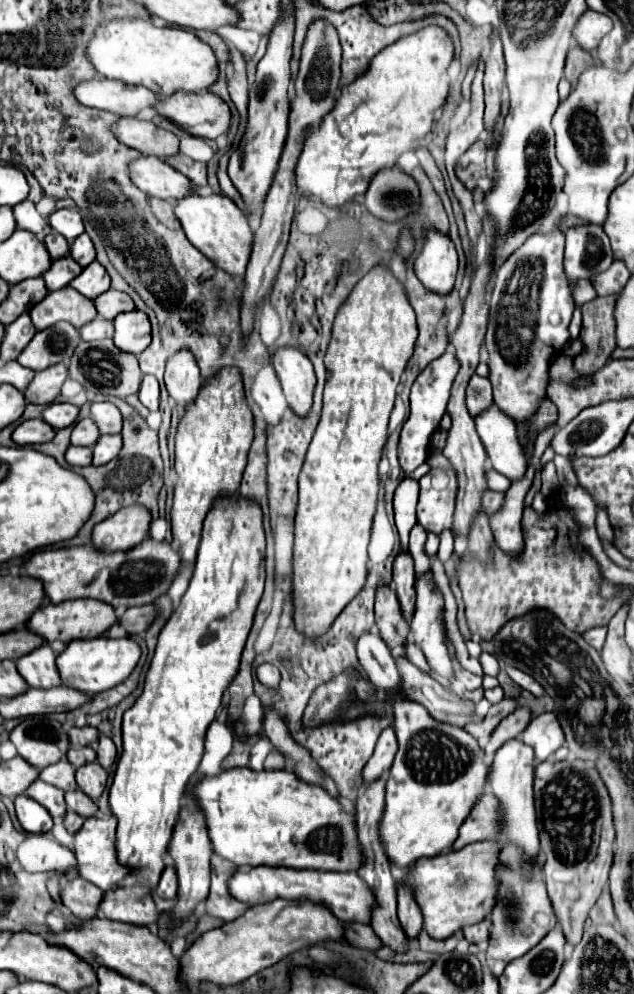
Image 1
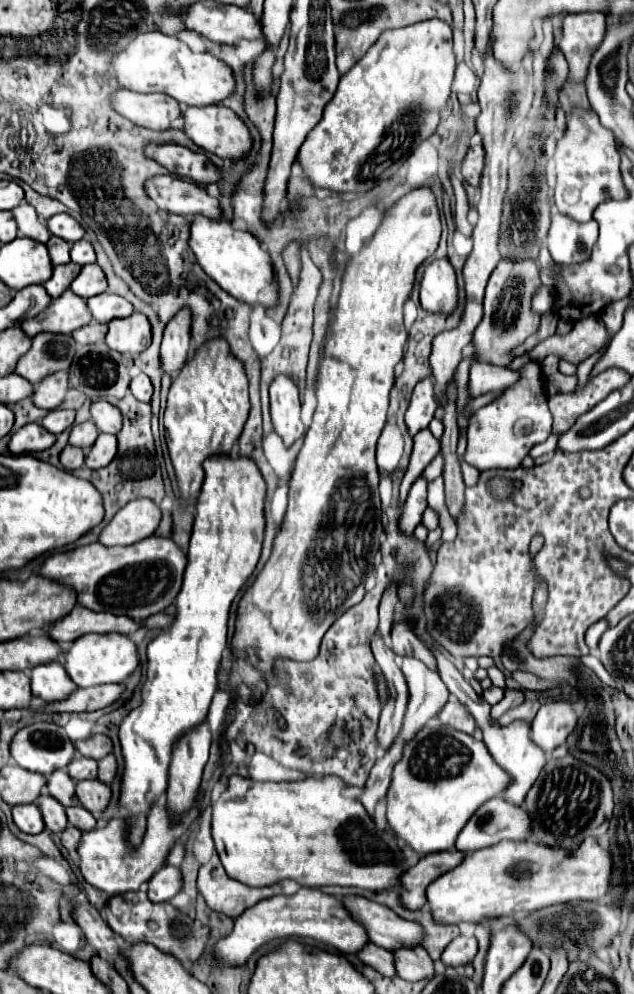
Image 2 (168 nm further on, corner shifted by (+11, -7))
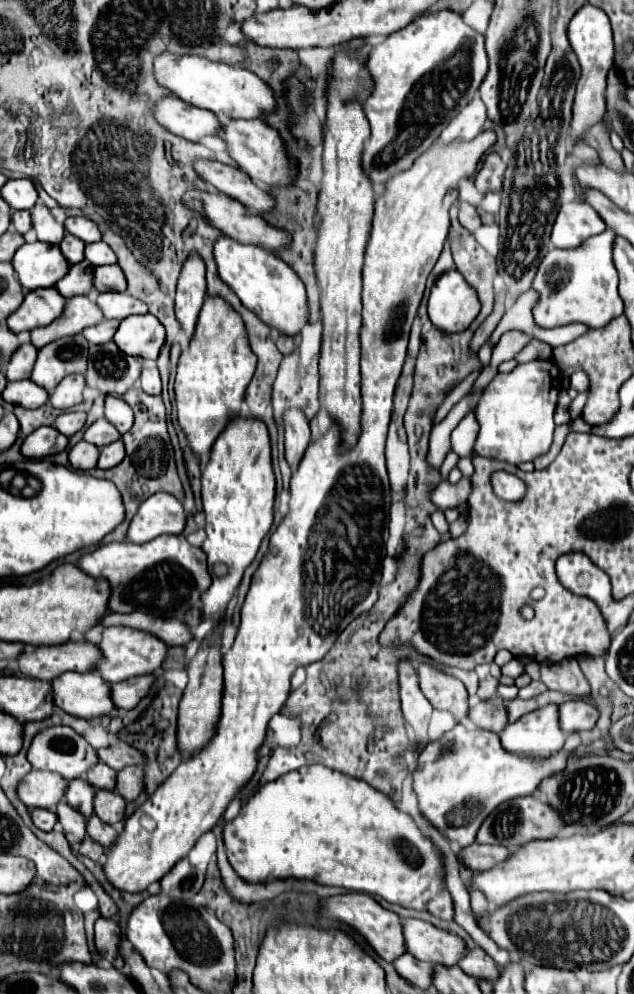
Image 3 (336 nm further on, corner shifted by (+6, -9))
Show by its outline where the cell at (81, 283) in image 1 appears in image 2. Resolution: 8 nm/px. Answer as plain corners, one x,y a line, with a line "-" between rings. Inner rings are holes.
90,263
90,265
84,265
80,275
72,281
70,291
82,299
88,299
88,297
104,293
106,287
108,287
108,283
106,283
102,269
96,263

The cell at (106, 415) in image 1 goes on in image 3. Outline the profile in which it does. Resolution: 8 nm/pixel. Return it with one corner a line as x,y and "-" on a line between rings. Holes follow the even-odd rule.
109,395
105,401
105,417
119,429
119,433
127,433
133,425
133,411
131,407
121,399

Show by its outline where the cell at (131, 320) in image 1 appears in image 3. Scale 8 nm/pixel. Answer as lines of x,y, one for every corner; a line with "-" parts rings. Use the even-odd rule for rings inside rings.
151,313
131,315
121,321
115,343
123,353
155,361
165,343
165,327

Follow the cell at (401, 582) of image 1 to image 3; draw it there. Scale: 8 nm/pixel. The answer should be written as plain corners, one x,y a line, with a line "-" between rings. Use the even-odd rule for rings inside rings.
421,665
419,685
423,695
435,709
453,713
457,721
463,721
467,717
467,711
469,711
467,689
459,679
445,675
433,665

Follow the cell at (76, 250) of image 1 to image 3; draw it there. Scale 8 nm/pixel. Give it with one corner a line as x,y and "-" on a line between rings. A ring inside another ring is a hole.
99,241
99,243
89,243
89,245
85,247
85,259
87,259
91,265
95,265
95,267
117,263
117,255
115,255
113,249
111,249
109,245
105,245
103,241

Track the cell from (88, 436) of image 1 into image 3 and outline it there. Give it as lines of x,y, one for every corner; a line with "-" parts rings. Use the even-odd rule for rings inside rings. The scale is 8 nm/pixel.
107,419
95,421
95,423
85,431
85,441
97,445
99,449
103,449
105,445
109,445
109,443
113,443
113,441
117,441
117,439
121,439
121,433
119,433

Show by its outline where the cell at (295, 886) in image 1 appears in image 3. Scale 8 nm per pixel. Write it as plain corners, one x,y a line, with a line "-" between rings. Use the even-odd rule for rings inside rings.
403,919
407,951
419,961
433,965
455,967
465,957
465,941
459,935
437,929
435,925
421,919

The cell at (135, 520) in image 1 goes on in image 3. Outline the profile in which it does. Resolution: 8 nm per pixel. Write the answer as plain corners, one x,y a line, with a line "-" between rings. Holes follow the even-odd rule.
155,493
141,503
129,525
127,539
131,543
147,543
163,533
179,535
185,529
185,511
179,499
169,493

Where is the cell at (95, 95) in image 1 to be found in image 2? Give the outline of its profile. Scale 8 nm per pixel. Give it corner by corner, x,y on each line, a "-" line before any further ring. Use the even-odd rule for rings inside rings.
118,89
116,93
112,93
110,105
118,115
124,115
128,121
158,131
168,129
182,115
180,103
160,93
142,95
128,89

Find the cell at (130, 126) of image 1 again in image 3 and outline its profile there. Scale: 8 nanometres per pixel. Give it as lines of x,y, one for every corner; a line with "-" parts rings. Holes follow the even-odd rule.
197,161
195,169
211,187
241,201
245,207
257,213
269,213
273,209
273,195
257,187
239,167
223,165
217,161

